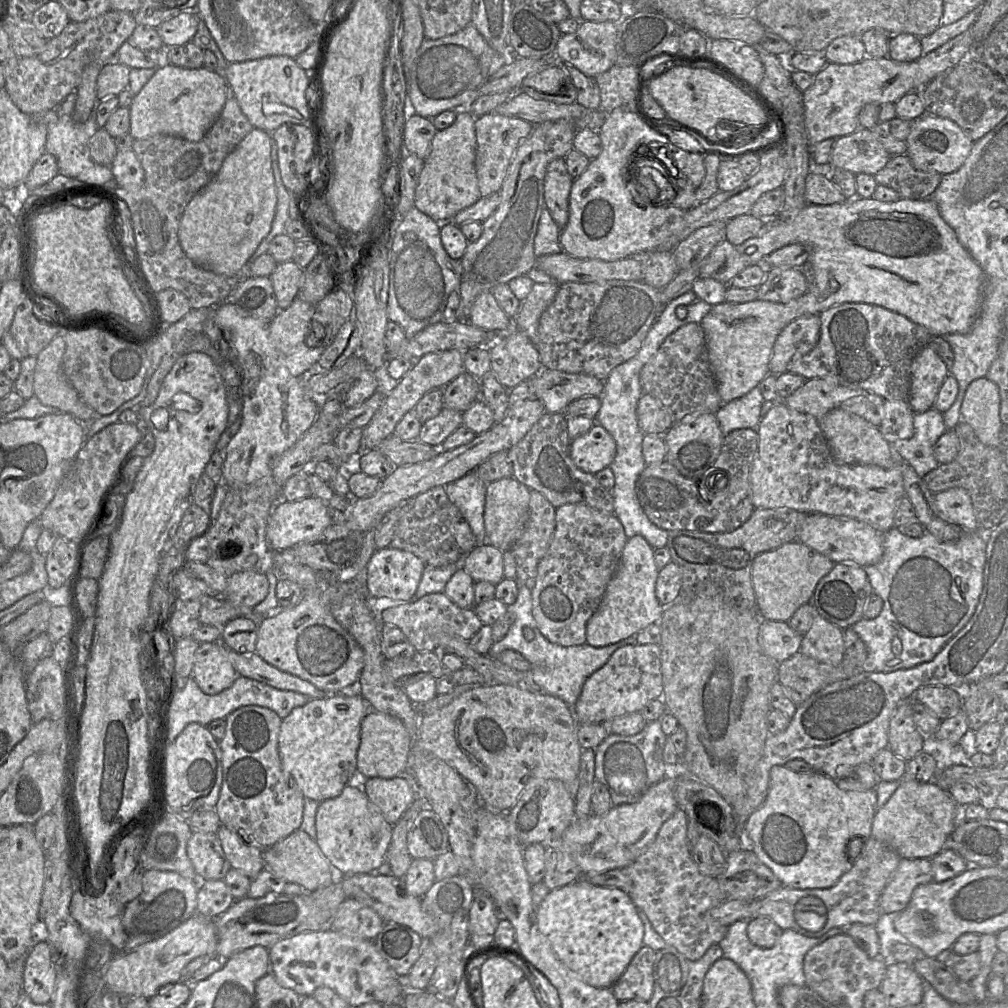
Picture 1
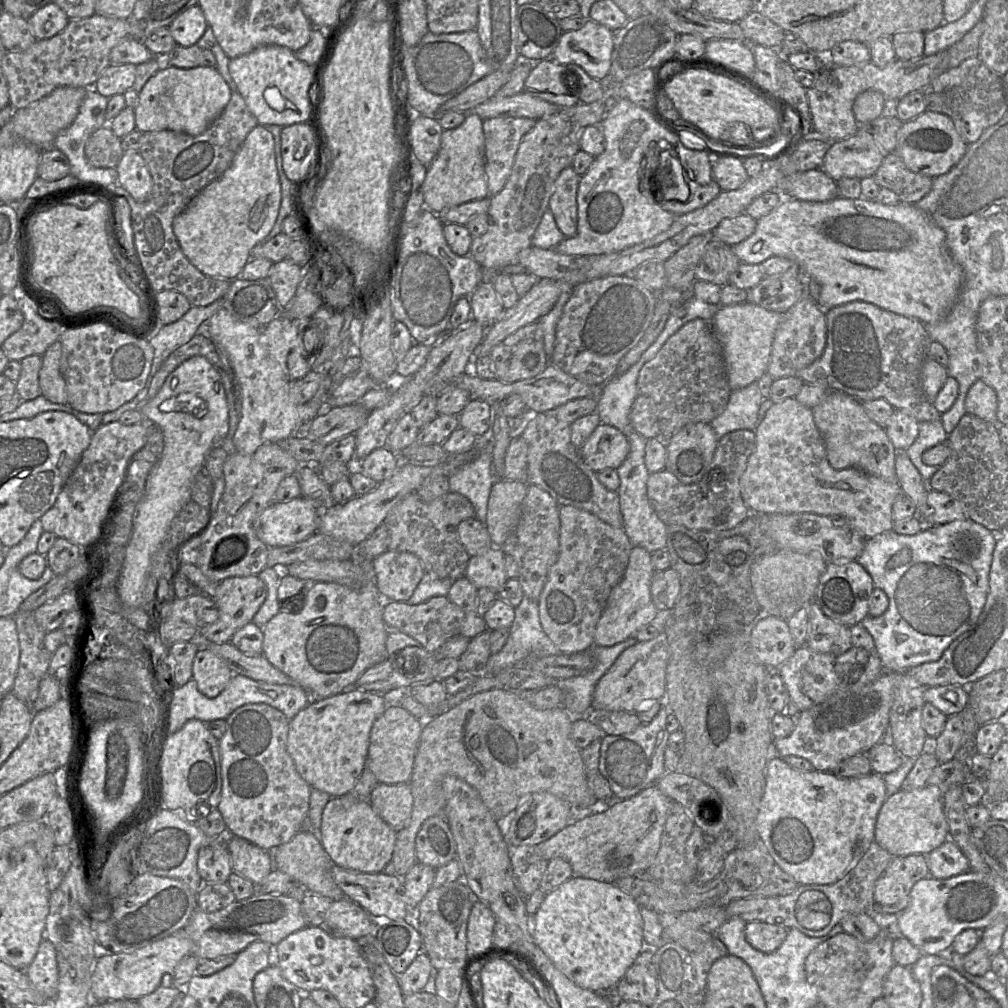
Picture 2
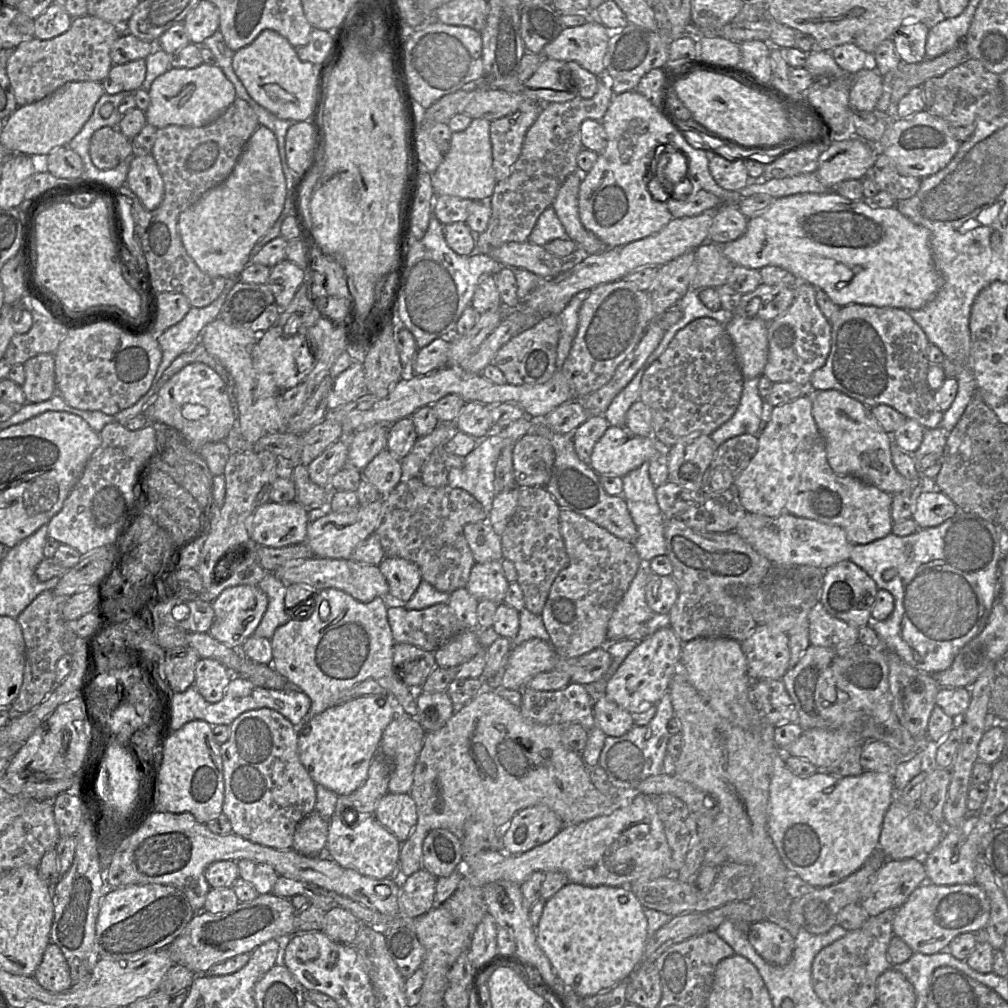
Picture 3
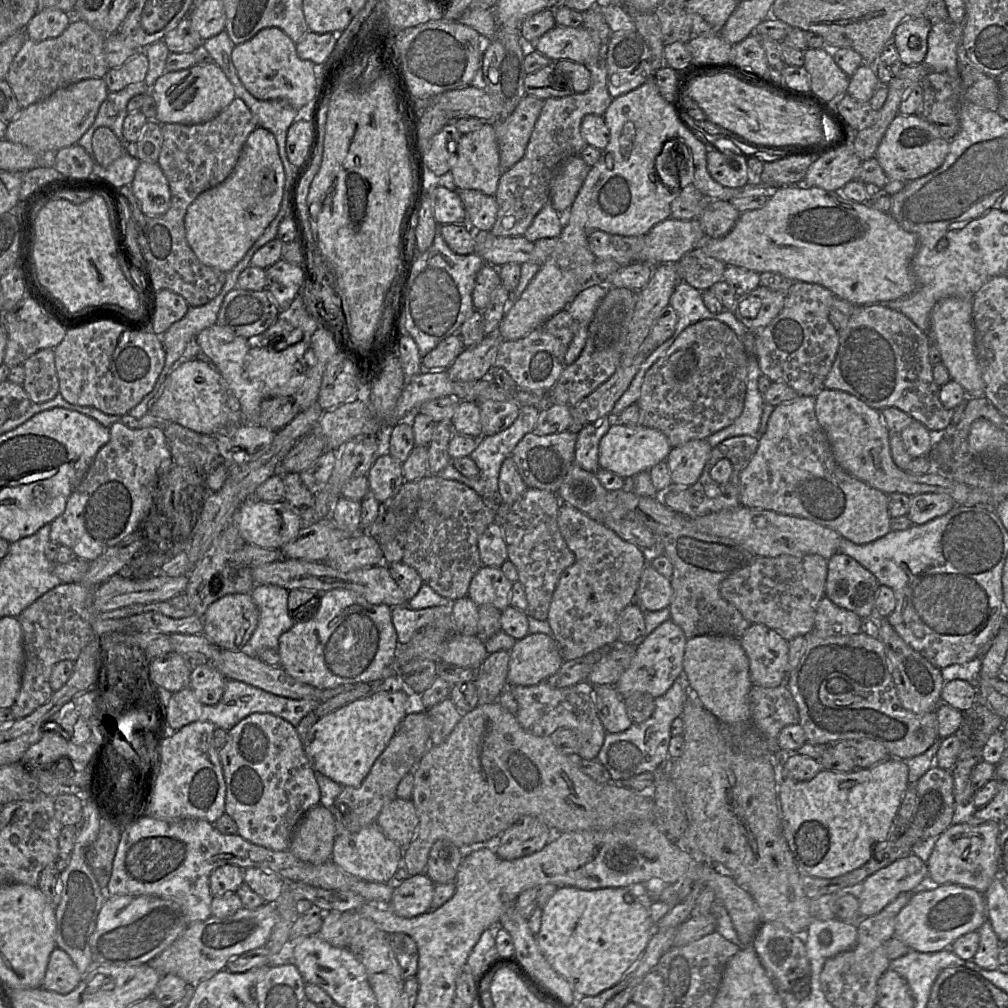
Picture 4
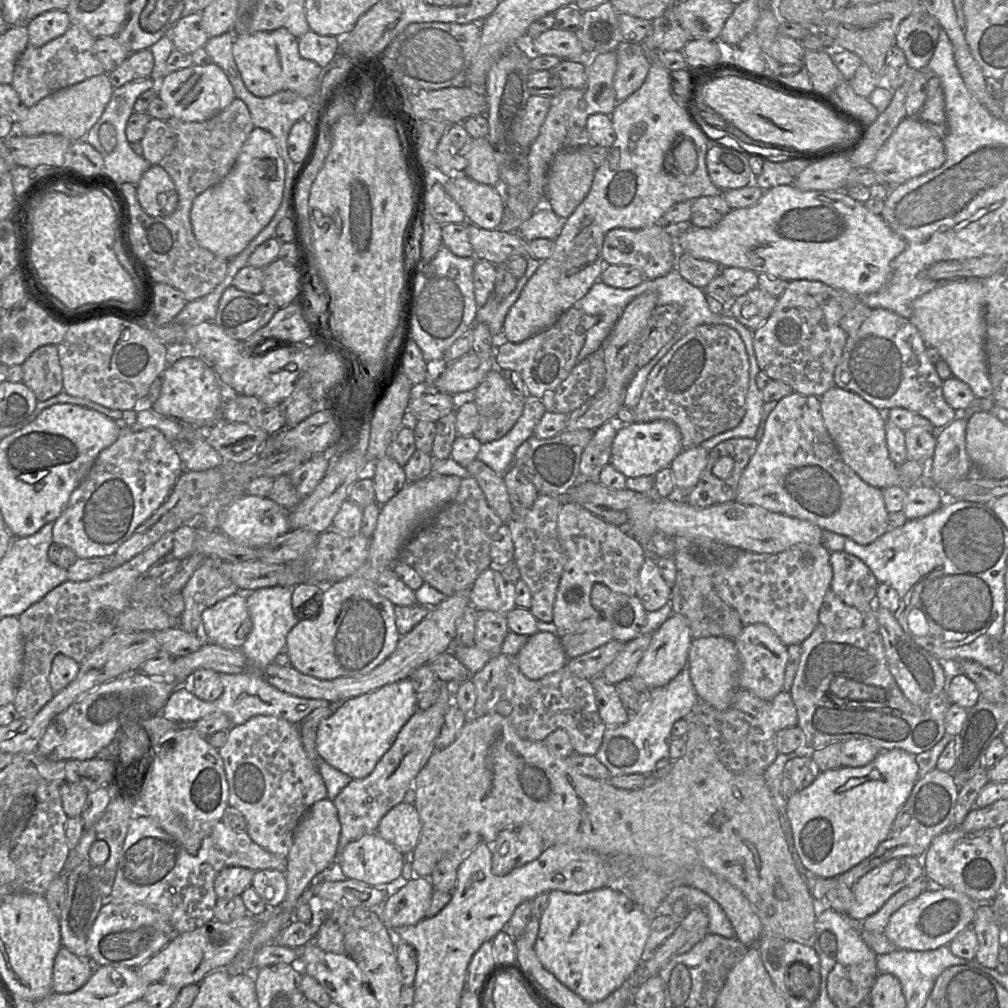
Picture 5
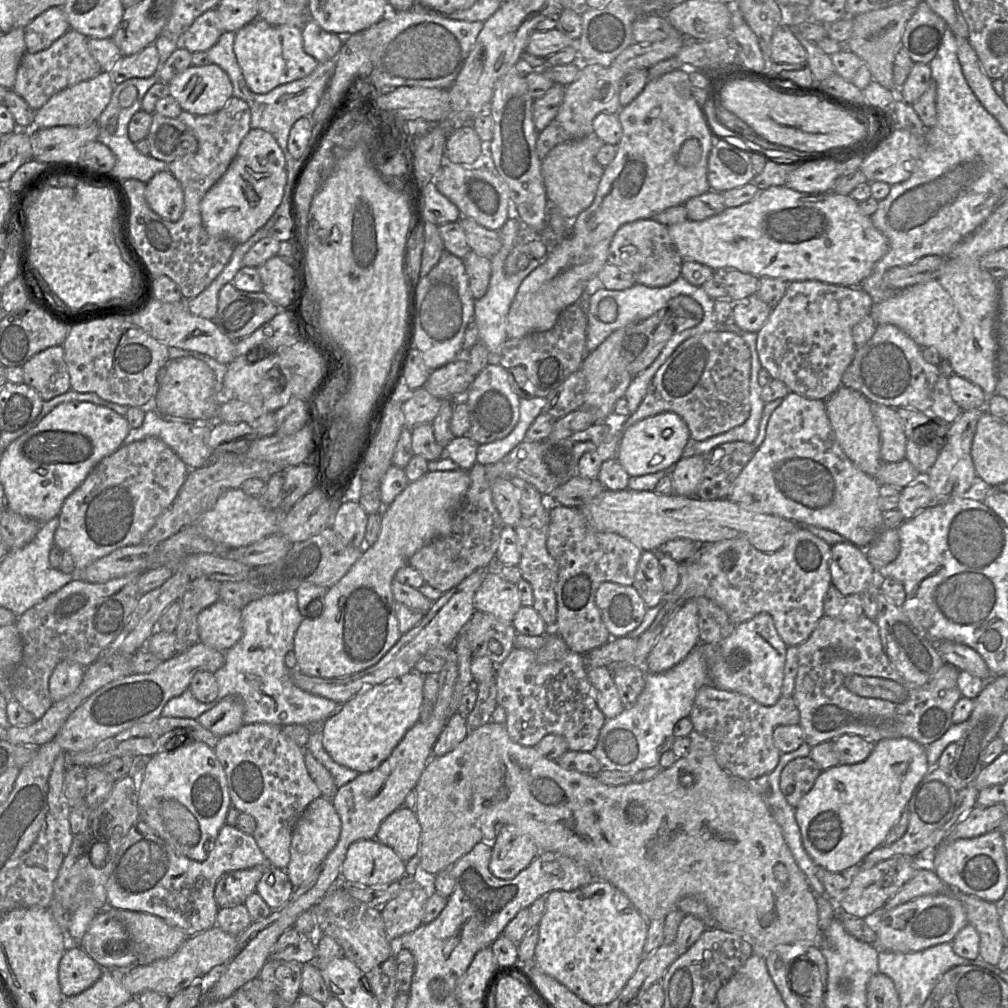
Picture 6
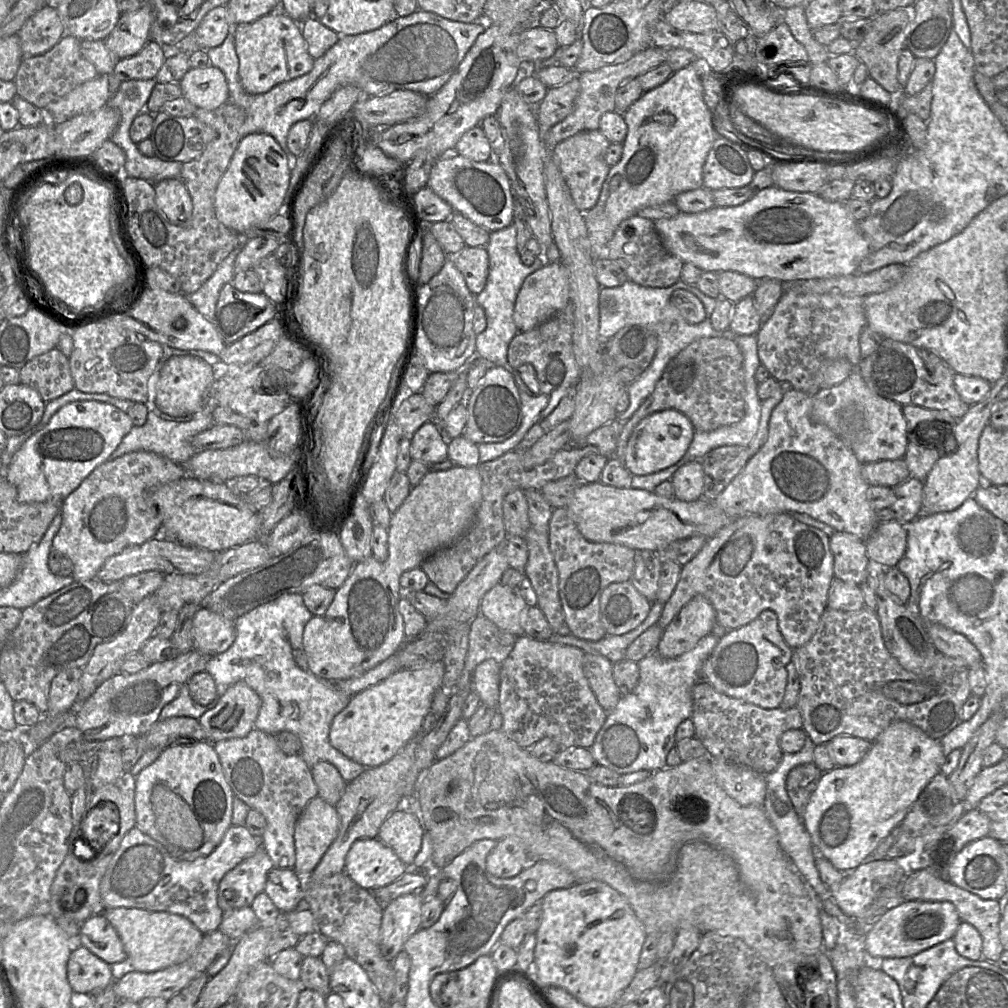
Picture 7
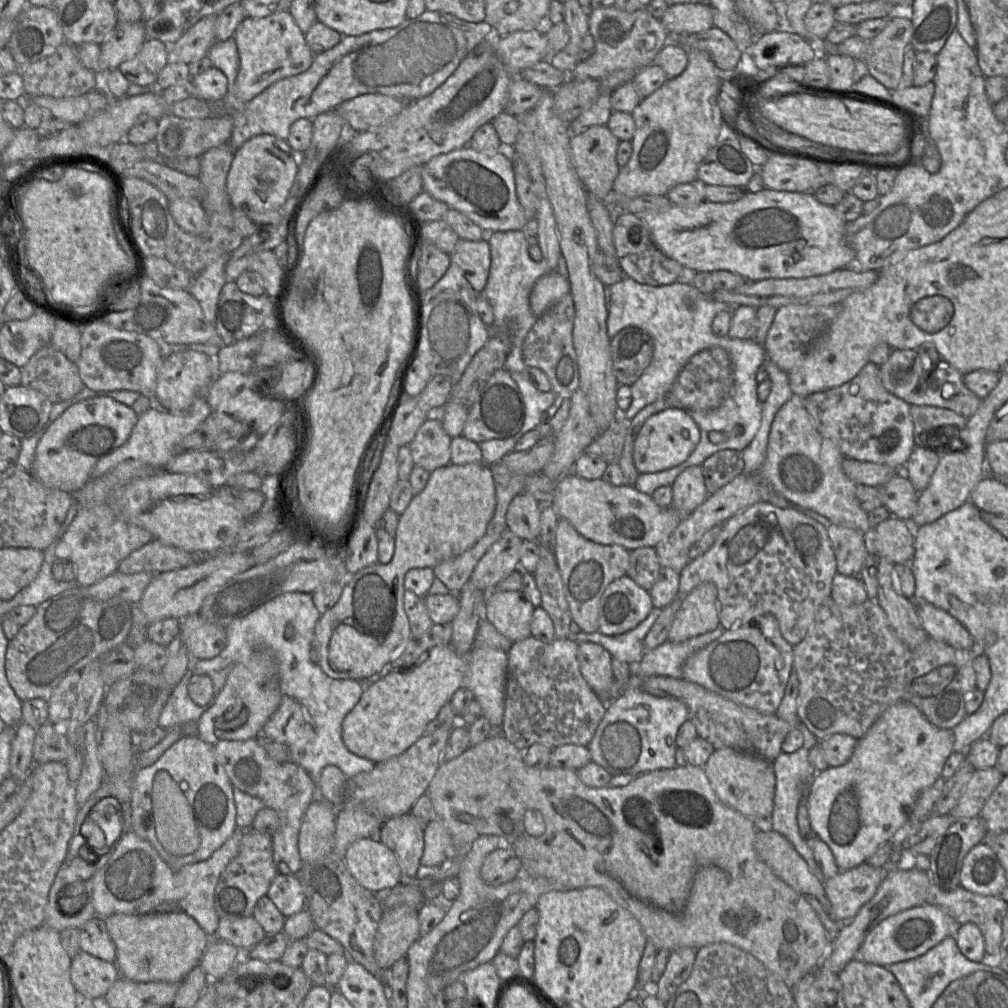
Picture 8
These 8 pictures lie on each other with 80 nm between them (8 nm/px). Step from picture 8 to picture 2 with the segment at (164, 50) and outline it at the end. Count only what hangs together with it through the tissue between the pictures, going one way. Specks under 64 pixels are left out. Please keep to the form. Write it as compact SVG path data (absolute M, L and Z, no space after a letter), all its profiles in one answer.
M110 64L101 73L93 89L107 98L124 94L133 87L136 66L134 64Z

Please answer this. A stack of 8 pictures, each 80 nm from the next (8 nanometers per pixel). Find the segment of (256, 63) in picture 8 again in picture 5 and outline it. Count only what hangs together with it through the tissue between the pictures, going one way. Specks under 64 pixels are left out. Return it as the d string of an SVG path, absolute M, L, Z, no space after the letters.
M285 28L235 36L233 57L246 88L254 96L269 97L283 90L290 90L306 99L315 96L322 68L300 56L298 43L299 39Z

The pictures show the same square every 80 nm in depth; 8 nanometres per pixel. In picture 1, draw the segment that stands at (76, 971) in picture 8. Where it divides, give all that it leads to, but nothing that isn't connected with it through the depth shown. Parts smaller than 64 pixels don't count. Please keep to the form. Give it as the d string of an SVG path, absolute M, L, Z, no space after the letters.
M35 941L23 968L23 993L35 1004L49 1003L55 982L50 947L47 941Z

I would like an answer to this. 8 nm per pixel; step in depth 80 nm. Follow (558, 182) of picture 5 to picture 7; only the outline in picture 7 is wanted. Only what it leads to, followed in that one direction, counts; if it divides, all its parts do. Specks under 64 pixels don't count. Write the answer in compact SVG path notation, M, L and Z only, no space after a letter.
M598 129L578 133L549 148L569 187L573 201L581 212L587 212L597 204L611 168L604 159L610 145L611 142Z

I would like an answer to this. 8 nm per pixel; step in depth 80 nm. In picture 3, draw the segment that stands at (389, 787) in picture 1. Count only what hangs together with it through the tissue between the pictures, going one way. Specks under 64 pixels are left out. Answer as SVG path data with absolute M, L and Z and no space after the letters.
M388 792L378 802L374 816L401 843L409 838L418 819L416 804L410 793Z

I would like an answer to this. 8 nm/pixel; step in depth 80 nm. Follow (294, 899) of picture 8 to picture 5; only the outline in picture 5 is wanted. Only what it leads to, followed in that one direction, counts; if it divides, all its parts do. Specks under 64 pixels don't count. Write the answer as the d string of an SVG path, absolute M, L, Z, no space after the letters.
M277 870L255 871L251 887L268 909L276 909L284 901L287 892L285 872Z

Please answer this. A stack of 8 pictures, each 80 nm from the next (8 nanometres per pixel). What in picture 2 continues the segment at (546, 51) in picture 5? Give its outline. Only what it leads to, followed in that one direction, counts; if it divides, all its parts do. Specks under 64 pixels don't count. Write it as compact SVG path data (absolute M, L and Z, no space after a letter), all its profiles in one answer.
M588 17L578 30L562 32L551 57L554 61L563 65L576 64L591 78L602 80L608 75L611 66L613 35L613 31Z

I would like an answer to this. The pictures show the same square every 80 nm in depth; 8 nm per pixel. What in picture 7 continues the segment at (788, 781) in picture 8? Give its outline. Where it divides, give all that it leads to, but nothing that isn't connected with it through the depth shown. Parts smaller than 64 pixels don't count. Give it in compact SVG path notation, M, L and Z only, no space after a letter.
M806 734L802 749L795 753L783 753L778 767L768 774L764 774L767 782L767 793L763 808L767 817L776 829L779 835L779 841L782 849L793 862L796 870L806 881L810 892L819 897L830 896L829 888L822 882L815 860L815 848L812 844L810 834L806 830L802 819L796 813L791 799L786 790L786 778L788 773L796 766L814 761L813 752L815 744Z

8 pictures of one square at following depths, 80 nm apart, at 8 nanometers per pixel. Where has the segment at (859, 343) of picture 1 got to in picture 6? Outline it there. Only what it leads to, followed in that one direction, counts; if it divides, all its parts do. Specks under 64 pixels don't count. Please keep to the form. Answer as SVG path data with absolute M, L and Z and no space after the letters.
M892 324L877 325L871 339L856 348L841 384L861 393L871 403L895 409L912 408L935 415L948 423L954 422L962 413L951 397L948 377L940 371L938 365L928 363L922 356L922 348Z

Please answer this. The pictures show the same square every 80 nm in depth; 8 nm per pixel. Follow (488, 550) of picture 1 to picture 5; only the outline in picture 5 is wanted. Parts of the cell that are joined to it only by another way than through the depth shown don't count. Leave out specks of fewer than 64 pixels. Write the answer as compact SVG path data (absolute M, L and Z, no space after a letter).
M500 568L484 570L469 589L470 604L477 610L506 615L516 607L515 584L505 579Z

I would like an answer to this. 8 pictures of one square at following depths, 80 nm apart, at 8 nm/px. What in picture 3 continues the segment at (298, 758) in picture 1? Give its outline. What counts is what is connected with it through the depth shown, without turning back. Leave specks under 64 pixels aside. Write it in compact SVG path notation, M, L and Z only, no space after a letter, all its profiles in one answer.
M391 694L361 696L342 704L327 708L307 723L297 728L299 760L315 784L320 784L336 794L348 795L358 789L367 778L368 769L374 755L379 751L383 731L394 719L397 700Z

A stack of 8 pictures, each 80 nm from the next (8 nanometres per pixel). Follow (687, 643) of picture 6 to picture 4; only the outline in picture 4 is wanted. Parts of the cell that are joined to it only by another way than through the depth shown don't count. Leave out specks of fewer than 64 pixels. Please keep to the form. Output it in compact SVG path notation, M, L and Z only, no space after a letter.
M671 619L660 624L652 633L638 643L636 653L616 684L622 697L635 692L648 693L654 698L662 696L677 678L683 675L683 658L687 637L683 630Z

